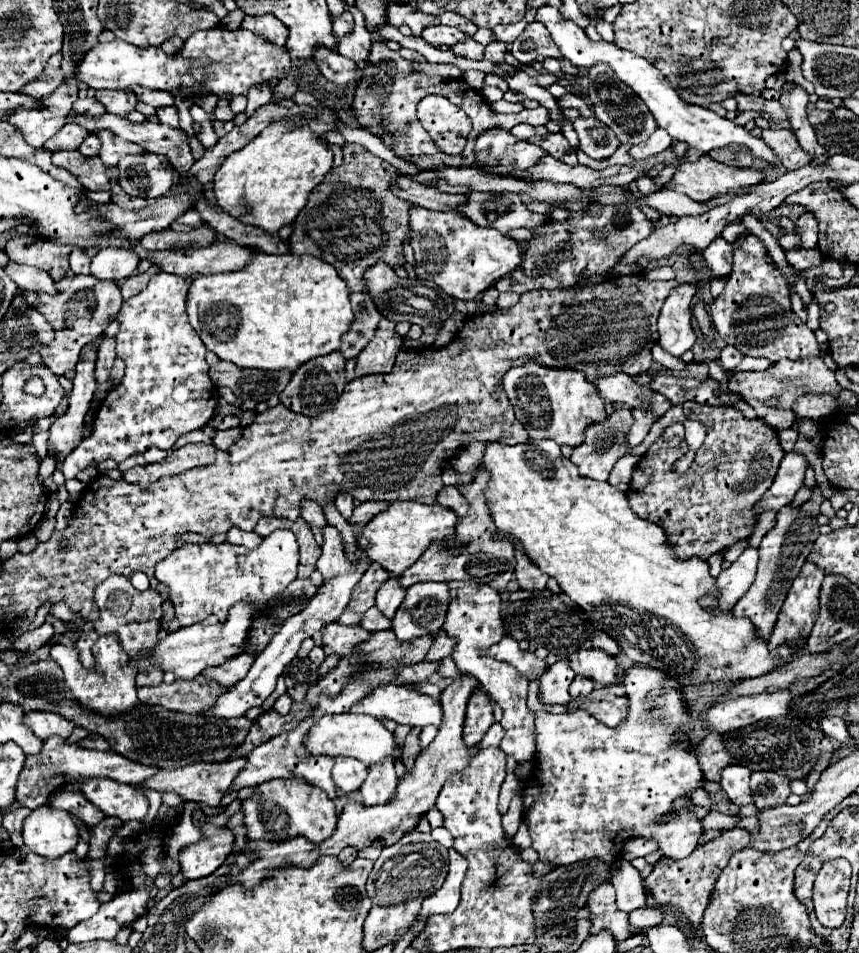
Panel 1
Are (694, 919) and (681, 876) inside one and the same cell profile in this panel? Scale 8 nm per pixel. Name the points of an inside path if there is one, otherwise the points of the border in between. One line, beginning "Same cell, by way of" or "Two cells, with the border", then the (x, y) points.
Same cell, by way of (686, 898), (683, 887)

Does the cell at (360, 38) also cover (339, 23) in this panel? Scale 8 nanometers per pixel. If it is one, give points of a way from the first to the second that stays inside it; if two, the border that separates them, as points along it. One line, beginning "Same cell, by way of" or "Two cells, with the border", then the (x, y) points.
Two cells, with the border (339, 41), (346, 38), (347, 35), (350, 35), (351, 31), (354, 29), (353, 16), (349, 12), (345, 11)

